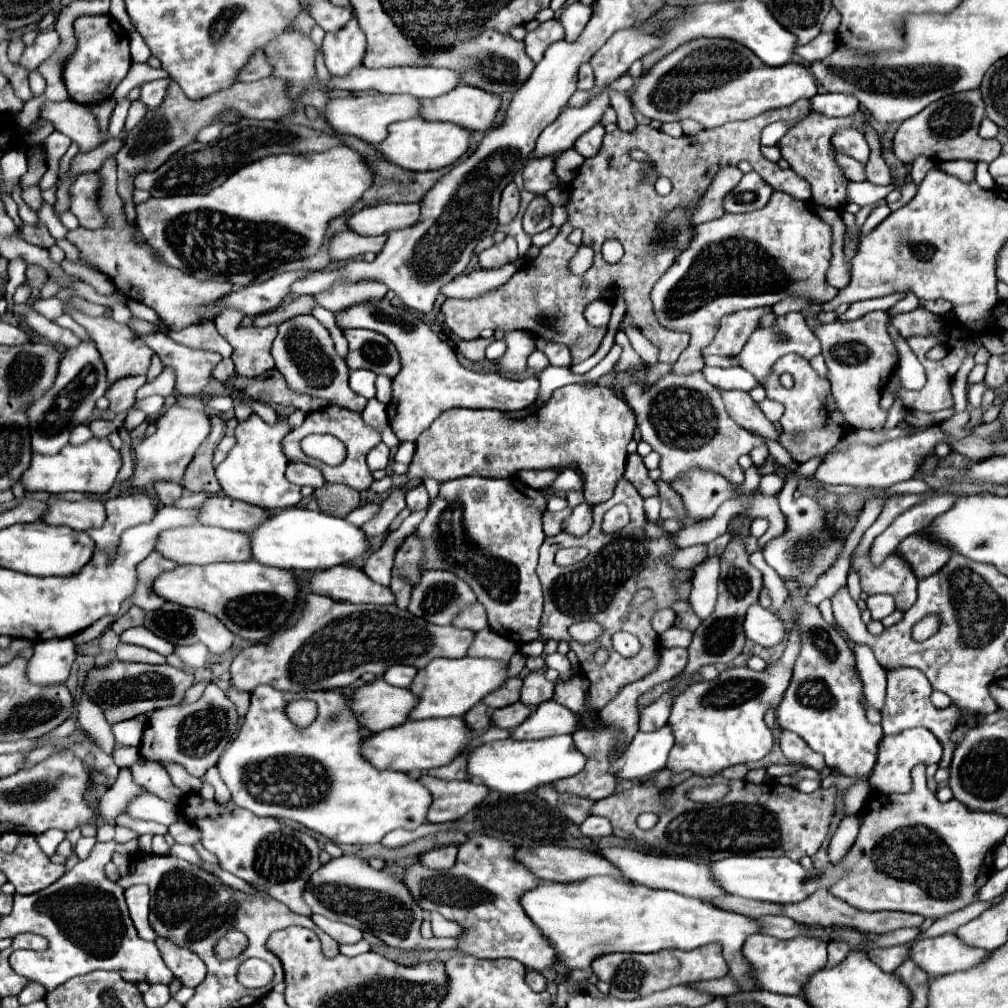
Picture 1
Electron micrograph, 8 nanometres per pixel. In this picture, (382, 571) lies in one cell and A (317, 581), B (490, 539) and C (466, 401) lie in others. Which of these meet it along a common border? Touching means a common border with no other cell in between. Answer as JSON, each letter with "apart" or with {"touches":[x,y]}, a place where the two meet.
{"A":{"touches":[374,581]},"B":{"touches":[421,519]},"C":"apart"}

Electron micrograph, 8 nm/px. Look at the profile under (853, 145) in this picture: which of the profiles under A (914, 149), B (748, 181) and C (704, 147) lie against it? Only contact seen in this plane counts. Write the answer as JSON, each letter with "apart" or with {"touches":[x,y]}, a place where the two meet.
{"A":"apart","B":"apart","C":"apart"}

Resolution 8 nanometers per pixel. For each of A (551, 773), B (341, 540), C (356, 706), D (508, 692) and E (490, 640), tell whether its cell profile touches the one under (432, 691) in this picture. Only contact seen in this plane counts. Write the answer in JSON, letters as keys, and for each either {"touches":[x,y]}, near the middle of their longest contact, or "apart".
{"A":"apart","B":"apart","C":{"touches":[415,703]},"D":{"touches":[494,689]},"E":{"touches":[487,657]}}

